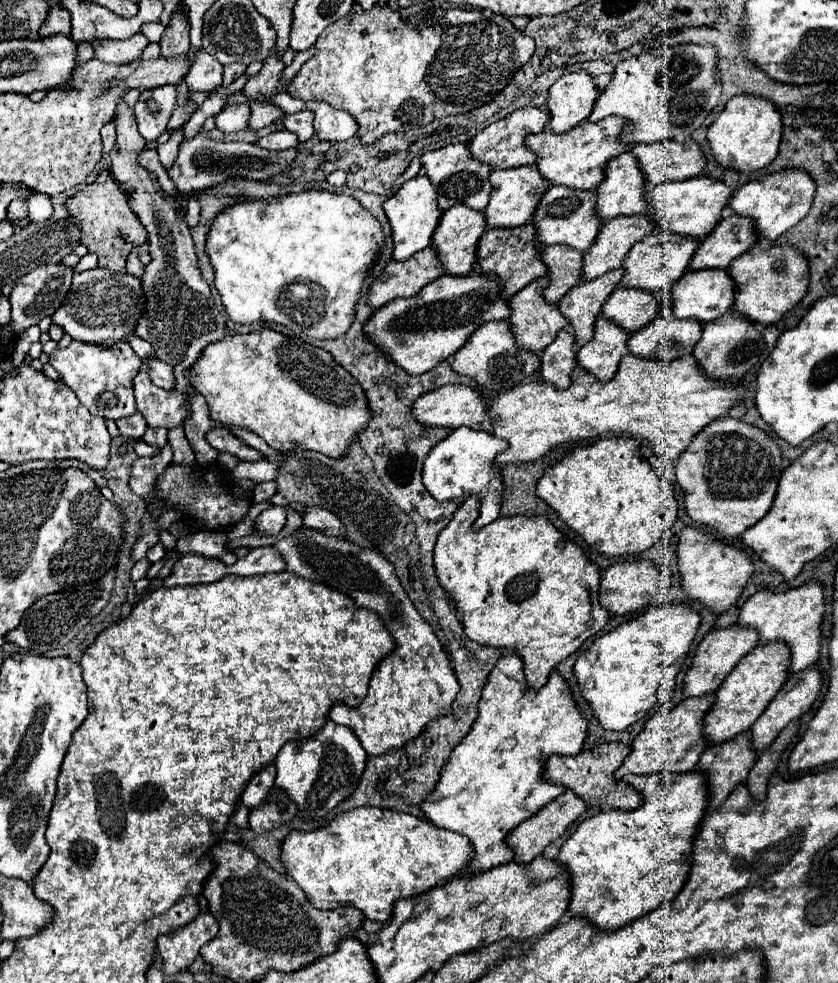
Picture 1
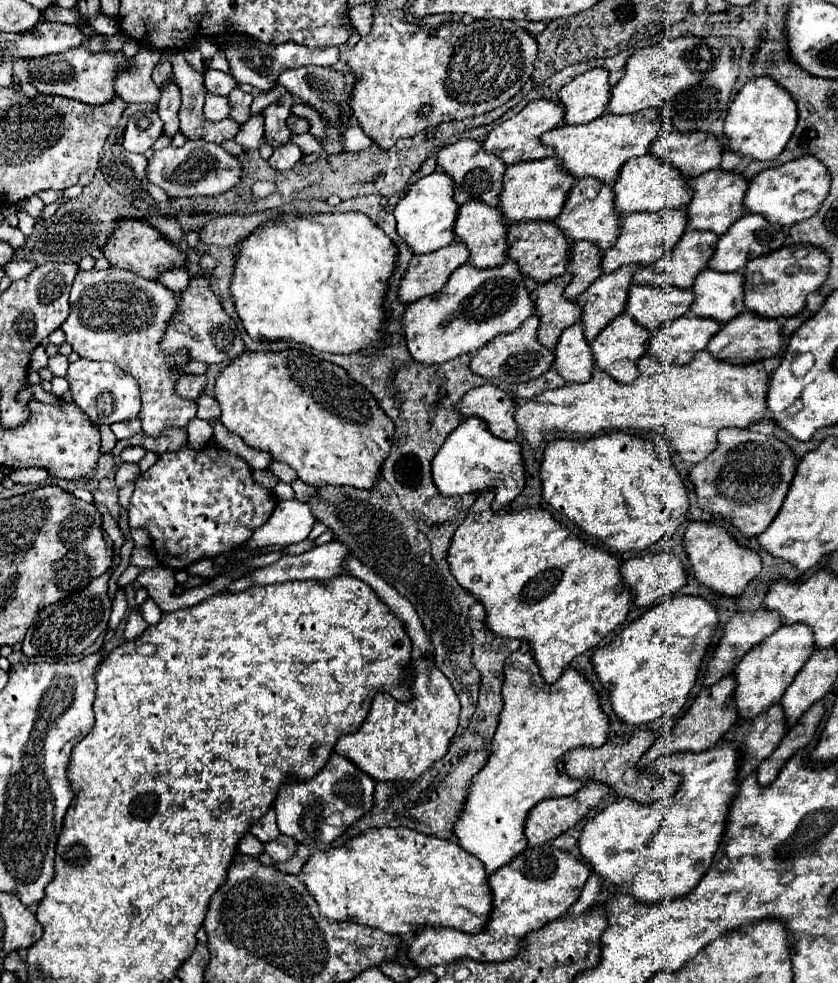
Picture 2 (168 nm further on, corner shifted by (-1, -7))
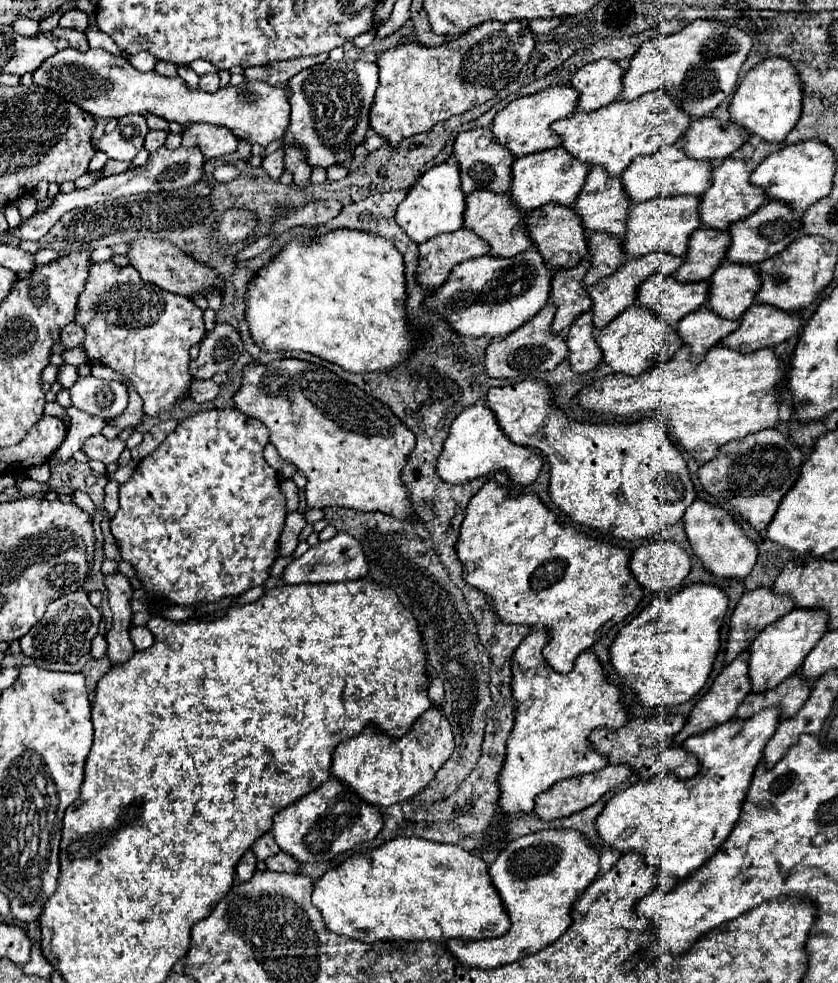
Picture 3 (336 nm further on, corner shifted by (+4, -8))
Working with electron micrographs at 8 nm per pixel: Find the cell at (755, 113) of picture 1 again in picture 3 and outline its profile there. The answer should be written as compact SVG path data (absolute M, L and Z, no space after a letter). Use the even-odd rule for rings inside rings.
M773 56L759 62L755 68L751 68L745 74L739 88L733 94L733 100L729 104L729 114L731 120L747 128L751 134L767 142L781 142L801 116L801 100L803 100L803 88L795 66L783 56Z

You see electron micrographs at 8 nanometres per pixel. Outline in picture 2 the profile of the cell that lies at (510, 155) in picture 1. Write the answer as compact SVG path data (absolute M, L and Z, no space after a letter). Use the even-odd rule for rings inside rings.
M532 101L530 105L526 105L516 117L500 123L496 129L490 131L490 135L486 137L486 141L482 143L482 149L488 153L494 153L498 159L504 161L504 165L516 165L522 161L538 161L538 159L546 159L550 155L554 155L552 149L542 147L540 145L540 135L556 129L558 123L564 117L564 107L558 101Z

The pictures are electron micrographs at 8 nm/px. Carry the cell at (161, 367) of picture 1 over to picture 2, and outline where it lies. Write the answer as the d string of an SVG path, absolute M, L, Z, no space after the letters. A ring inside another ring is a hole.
M180 375L174 385L174 391L176 395L182 395L182 399L196 399L204 389L204 381L204 375Z

